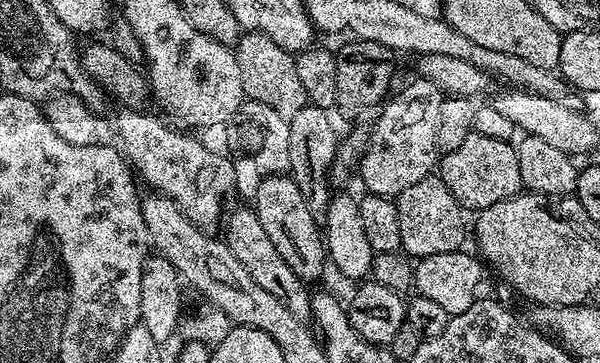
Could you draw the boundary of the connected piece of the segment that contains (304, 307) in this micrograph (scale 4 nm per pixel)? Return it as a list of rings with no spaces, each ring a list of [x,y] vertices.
[[[254,208],[239,209],[230,217],[231,214],[225,221],[225,229],[227,225],[225,240],[229,251],[237,255],[237,259],[245,266],[245,271],[253,275],[253,280],[263,290],[269,291],[269,295],[277,295],[286,300],[289,311],[293,311],[298,321],[310,322],[312,320],[311,293],[308,286],[288,267],[285,259],[281,259],[281,254],[277,252],[277,247],[273,247],[269,235],[265,235],[265,227],[261,227],[261,219],[257,219]]]

